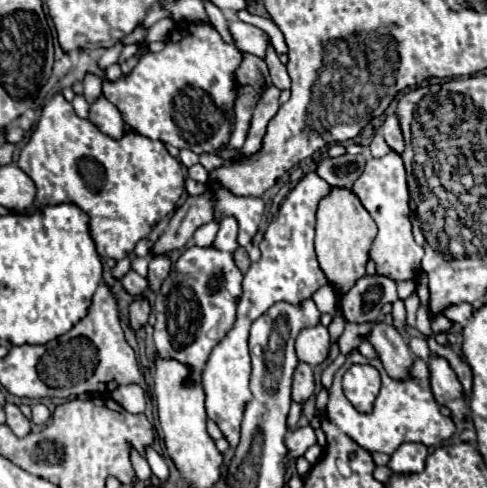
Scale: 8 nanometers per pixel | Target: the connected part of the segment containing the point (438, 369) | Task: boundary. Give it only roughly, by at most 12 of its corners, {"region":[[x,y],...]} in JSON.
{"region":[[428,360],[436,402],[462,420],[466,402],[448,360]]}

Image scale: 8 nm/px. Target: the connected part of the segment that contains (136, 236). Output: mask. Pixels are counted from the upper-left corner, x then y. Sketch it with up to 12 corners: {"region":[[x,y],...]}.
{"region":[[58,92],[18,168],[122,260],[174,212],[160,140],[114,140]]}

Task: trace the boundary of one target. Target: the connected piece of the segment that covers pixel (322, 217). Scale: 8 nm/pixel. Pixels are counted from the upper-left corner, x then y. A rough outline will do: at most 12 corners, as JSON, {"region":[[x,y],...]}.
{"region":[[352,188],[316,214],[316,254],[344,294],[366,274],[376,224]]}

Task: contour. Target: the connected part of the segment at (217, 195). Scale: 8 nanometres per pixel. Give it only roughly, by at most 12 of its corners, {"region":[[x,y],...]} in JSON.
{"region":[[186,178],[190,196],[212,194],[214,220],[238,220],[246,246],[264,214],[262,198],[234,196],[228,188]]}

